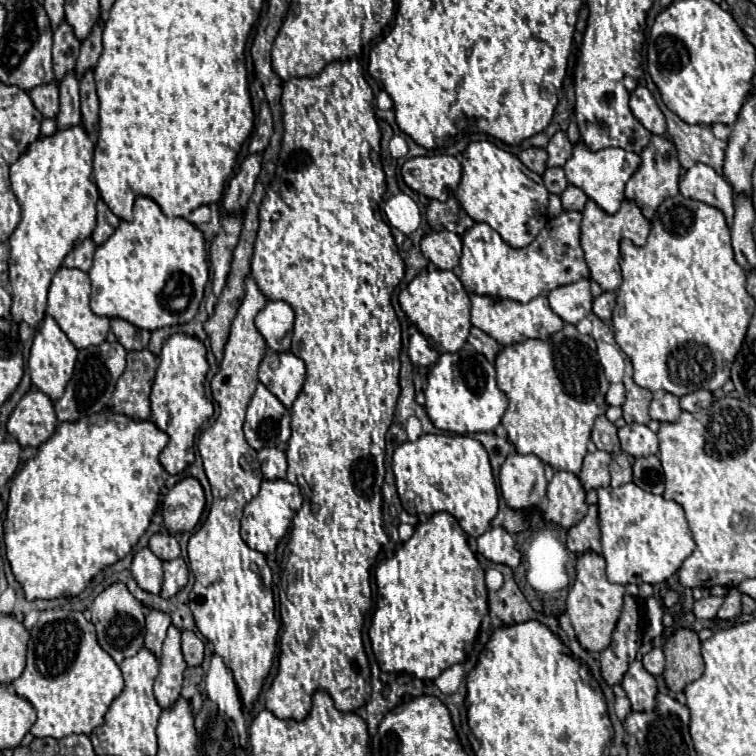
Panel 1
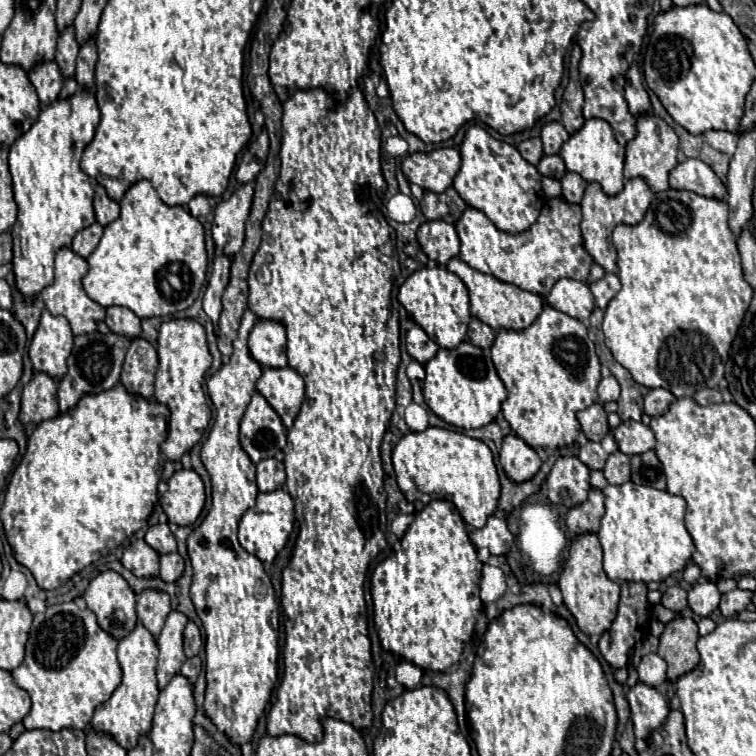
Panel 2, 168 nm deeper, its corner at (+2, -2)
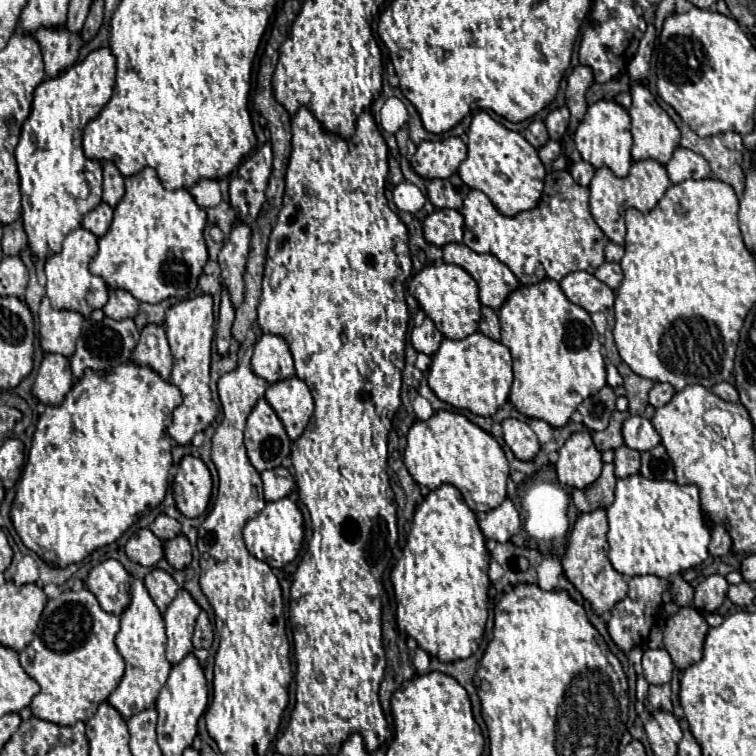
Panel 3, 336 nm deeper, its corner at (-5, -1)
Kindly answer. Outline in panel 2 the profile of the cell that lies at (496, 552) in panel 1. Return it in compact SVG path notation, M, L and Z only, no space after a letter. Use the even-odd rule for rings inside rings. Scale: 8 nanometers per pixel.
M489 517L487 525L483 529L477 529L471 533L471 541L477 549L485 547L491 555L507 555L513 547L513 535L507 529L507 523L499 517Z

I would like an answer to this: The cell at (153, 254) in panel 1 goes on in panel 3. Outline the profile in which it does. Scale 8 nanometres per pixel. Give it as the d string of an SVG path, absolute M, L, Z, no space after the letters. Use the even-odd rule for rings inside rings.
M144 168L126 178L126 194L114 208L114 218L108 232L98 240L98 252L90 260L90 272L100 276L108 286L132 292L140 302L156 304L164 298L186 298L198 282L198 276L208 260L204 242L206 210L200 208L188 190L168 192L154 168Z

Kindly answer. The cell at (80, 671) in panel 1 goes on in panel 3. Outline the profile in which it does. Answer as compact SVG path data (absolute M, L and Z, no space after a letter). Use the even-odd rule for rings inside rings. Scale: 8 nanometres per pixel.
M86 588L78 592L66 590L56 600L48 600L34 640L20 650L22 668L40 684L40 694L30 702L36 718L60 726L74 726L94 716L94 708L112 694L124 674L124 658L114 644L118 630L120 618L104 612L96 596Z

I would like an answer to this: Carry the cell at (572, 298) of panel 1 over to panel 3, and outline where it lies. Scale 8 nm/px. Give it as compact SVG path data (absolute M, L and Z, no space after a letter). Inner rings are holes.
M570 272L564 276L564 294L570 302L582 306L586 312L610 310L614 306L614 290L600 282L590 272Z

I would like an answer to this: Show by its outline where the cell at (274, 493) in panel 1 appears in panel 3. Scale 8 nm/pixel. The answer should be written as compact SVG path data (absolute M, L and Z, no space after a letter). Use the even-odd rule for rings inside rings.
M290 498L268 502L266 508L256 518L248 520L244 526L244 542L248 552L254 558L266 562L270 568L282 568L284 564L292 562L300 552L302 540L304 540L302 512Z

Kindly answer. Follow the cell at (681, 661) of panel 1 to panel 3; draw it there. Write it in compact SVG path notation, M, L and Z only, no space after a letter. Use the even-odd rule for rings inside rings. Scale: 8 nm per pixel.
M692 606L680 608L666 620L664 648L678 670L684 670L702 658L702 644L708 628L704 616Z

